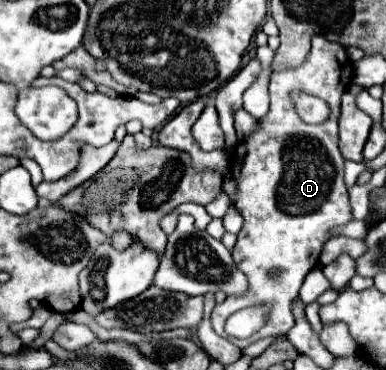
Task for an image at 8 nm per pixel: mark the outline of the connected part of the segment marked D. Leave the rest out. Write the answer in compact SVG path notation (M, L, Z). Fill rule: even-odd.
M322 35L312 37L312 49L306 57L306 61L294 69L284 69L278 73L272 73L270 79L270 111L258 121L258 131L254 131L248 139L238 143L238 147L232 153L232 175L238 185L238 195L234 201L234 207L244 217L244 225L238 233L238 241L232 249L232 259L236 267L246 275L248 289L240 297L228 297L222 305L216 305L212 311L212 327L214 331L232 341L236 347L244 349L258 339L264 337L276 337L286 335L290 327L294 325L294 317L290 313L290 305L294 297L298 297L300 285L304 277L318 265L320 251L324 243L328 241L330 229L344 225L352 221L350 205L348 205L348 191L344 185L344 157L338 149L338 117L340 117L341 97L352 84L353 64L348 59L346 49L336 42L329 41ZM292 93L308 93L314 97L324 99L332 113L326 123L320 125L308 125L302 123L300 115L296 113ZM252 305L270 305L270 317L266 327L260 329L260 333L252 335L250 339L234 339L226 335L224 323L226 319L242 307Z

